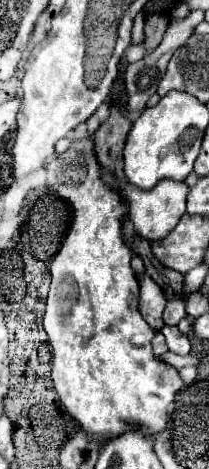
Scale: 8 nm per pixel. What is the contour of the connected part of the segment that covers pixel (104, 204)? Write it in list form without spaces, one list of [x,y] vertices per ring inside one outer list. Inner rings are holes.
[[[94,139],[72,141],[70,147],[46,163],[48,189],[72,205],[74,217],[68,235],[50,263],[52,285],[46,299],[44,331],[52,347],[52,381],[60,397],[60,407],[74,417],[90,439],[104,441],[128,429],[124,419],[134,419],[148,433],[166,427],[166,407],[182,387],[182,377],[168,363],[156,361],[150,341],[156,331],[138,313],[138,279],[130,267],[132,251],[122,237],[124,205],[116,189],[102,181],[102,167],[94,155]]]

